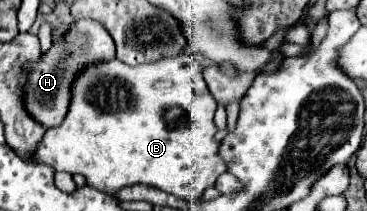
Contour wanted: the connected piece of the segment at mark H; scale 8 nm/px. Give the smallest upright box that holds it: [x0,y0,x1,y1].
[24,20,114,128]

